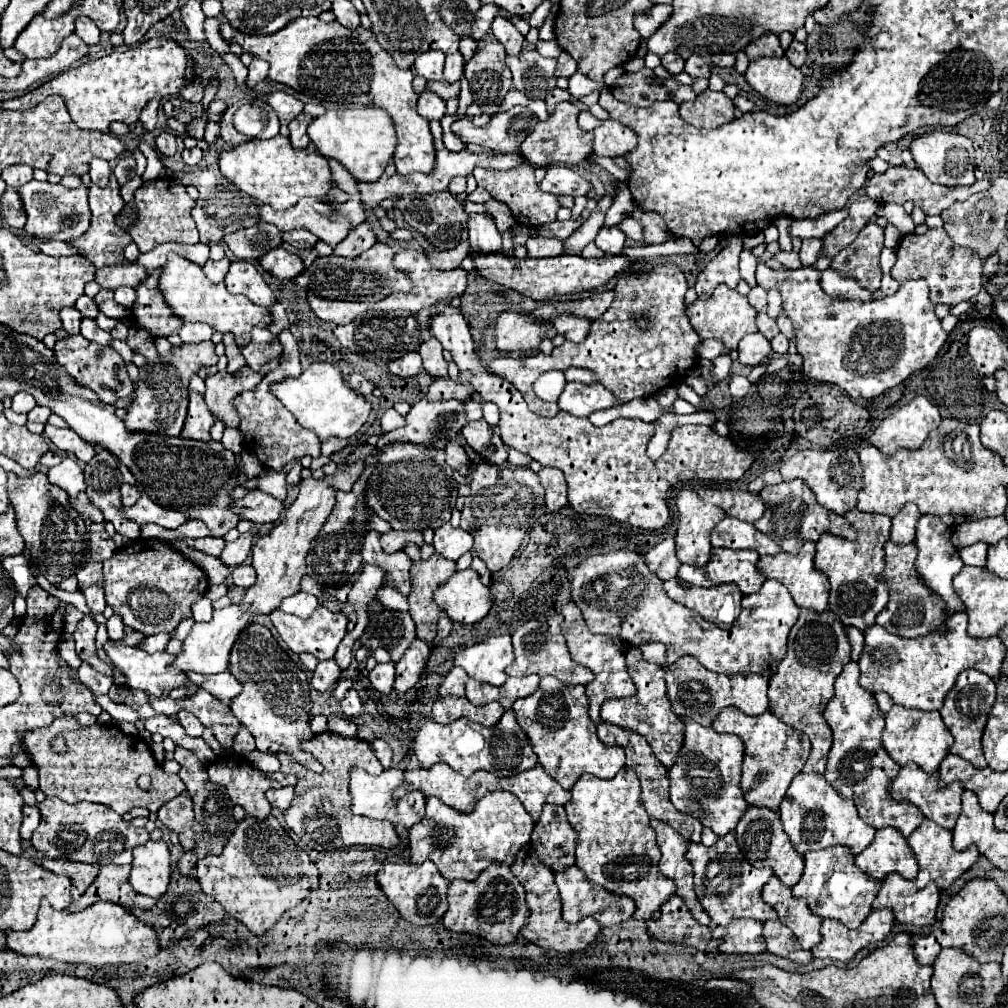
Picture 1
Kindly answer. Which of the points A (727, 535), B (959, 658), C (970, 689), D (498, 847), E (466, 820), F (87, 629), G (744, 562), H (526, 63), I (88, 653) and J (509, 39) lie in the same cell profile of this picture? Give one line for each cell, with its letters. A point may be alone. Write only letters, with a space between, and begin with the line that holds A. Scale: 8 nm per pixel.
A
B
C
D E
F I
G
H
J

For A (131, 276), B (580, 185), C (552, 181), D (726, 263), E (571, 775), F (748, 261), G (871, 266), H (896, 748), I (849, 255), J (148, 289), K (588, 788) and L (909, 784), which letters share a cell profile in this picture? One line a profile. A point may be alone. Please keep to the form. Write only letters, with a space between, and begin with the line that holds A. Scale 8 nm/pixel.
A
B C
D
E
F
G I
H
J
K
L

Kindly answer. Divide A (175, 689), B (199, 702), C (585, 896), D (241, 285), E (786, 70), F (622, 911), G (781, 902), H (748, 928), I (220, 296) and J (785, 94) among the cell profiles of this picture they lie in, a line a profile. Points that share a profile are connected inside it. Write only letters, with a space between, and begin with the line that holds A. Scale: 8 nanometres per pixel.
A
B
C F
D
E J
G
H
I

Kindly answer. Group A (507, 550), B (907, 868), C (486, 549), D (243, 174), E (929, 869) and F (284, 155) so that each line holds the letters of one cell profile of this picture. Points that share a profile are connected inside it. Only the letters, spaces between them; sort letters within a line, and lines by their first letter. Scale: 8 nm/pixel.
A C
B
D F
E

